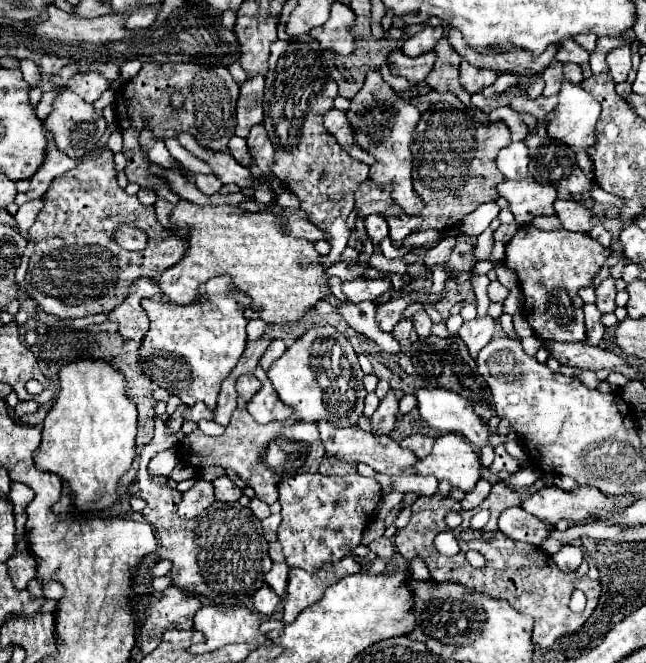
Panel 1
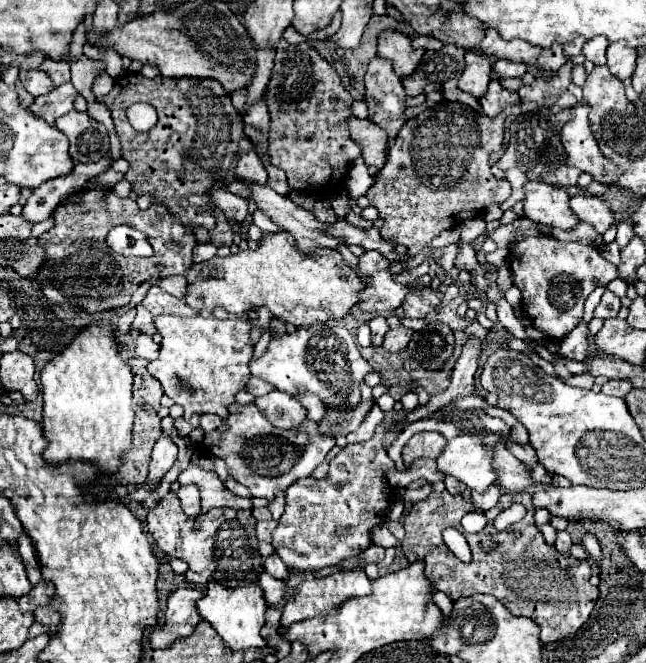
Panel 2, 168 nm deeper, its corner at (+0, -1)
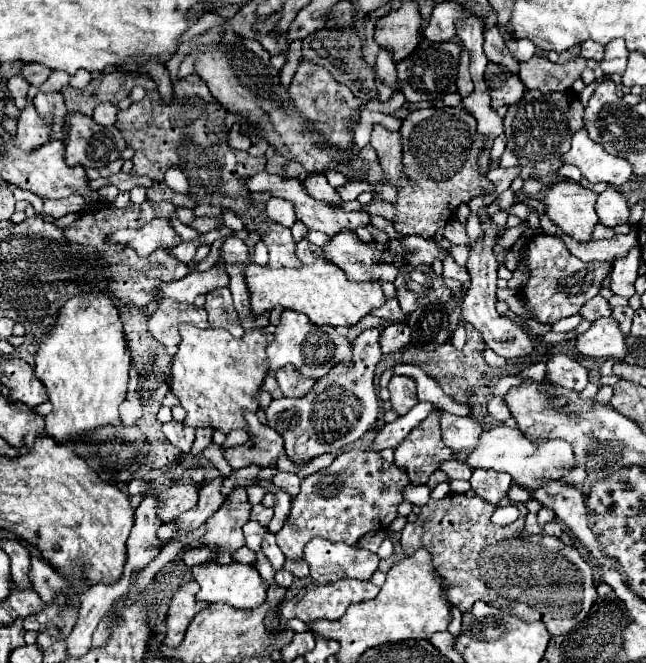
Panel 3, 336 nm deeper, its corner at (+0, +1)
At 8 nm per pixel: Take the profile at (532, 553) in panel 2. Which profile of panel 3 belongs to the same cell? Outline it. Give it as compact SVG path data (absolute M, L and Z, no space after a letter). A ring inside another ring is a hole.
M453 493L439 501L431 499L427 505L421 507L421 513L417 515L417 519L413 523L407 523L405 529L401 531L401 547L405 557L425 547L433 557L433 565L437 573L447 583L449 603L453 603L461 613L471 609L475 601L485 601L497 609L511 613L513 617L519 617L525 621L543 621L551 635L569 633L587 617L591 605L597 599L591 565L581 557L581 553L575 547L567 547L557 537L549 537L549 535L521 537L517 531L523 529L527 507L523 503L511 501L509 497L501 499L501 505L515 505L521 513L519 519L507 527L495 527L489 521L495 507L489 505L487 501L481 501L479 497L469 499L467 495Z

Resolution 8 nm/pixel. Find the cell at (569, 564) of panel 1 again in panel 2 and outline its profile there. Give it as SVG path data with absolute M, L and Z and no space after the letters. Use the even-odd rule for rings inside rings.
M557 531L557 539L555 539L555 549L557 549L559 553L569 553L571 545L573 545L573 541L571 541L569 533L567 533L567 531Z

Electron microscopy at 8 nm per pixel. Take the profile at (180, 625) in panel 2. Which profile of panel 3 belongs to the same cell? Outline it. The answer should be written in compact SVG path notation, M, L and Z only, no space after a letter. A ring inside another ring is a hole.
M185 583L175 591L167 613L167 635L163 639L167 647L179 647L183 643L183 637L191 619L201 609L207 607L207 603L201 603L195 599L197 591L199 591L197 583Z

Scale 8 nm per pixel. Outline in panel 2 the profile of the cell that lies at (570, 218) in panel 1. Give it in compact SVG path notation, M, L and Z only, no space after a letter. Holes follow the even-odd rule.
M575 195L571 199L571 209L581 221L593 225L597 233L605 233L615 223L615 215L609 205L595 195Z

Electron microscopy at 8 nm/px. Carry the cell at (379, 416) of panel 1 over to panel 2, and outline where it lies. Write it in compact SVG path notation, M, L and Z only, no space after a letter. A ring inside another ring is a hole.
M379 423L371 441L359 445L347 445L339 451L335 459L329 461L329 473L323 479L299 479L287 489L287 507L283 517L279 519L277 529L273 531L273 549L283 559L285 565L297 567L299 571L317 571L323 567L339 565L343 559L351 555L359 555L359 551L371 545L371 529L387 521L389 507L395 501L395 489L387 481L387 471L393 471L395 463L389 459L385 447L385 425Z

